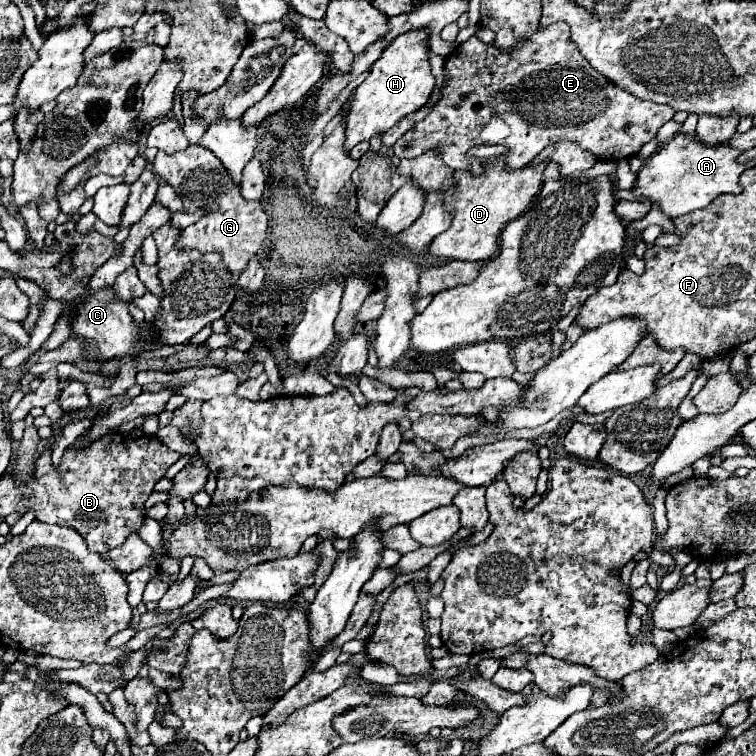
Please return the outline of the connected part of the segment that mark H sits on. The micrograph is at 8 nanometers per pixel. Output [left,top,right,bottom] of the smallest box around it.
[346,30,436,150]

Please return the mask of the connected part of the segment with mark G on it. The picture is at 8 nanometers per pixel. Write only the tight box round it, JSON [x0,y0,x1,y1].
[152,146,268,276]

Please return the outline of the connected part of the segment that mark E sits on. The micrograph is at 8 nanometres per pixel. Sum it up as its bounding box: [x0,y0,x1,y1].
[412,22,676,176]

